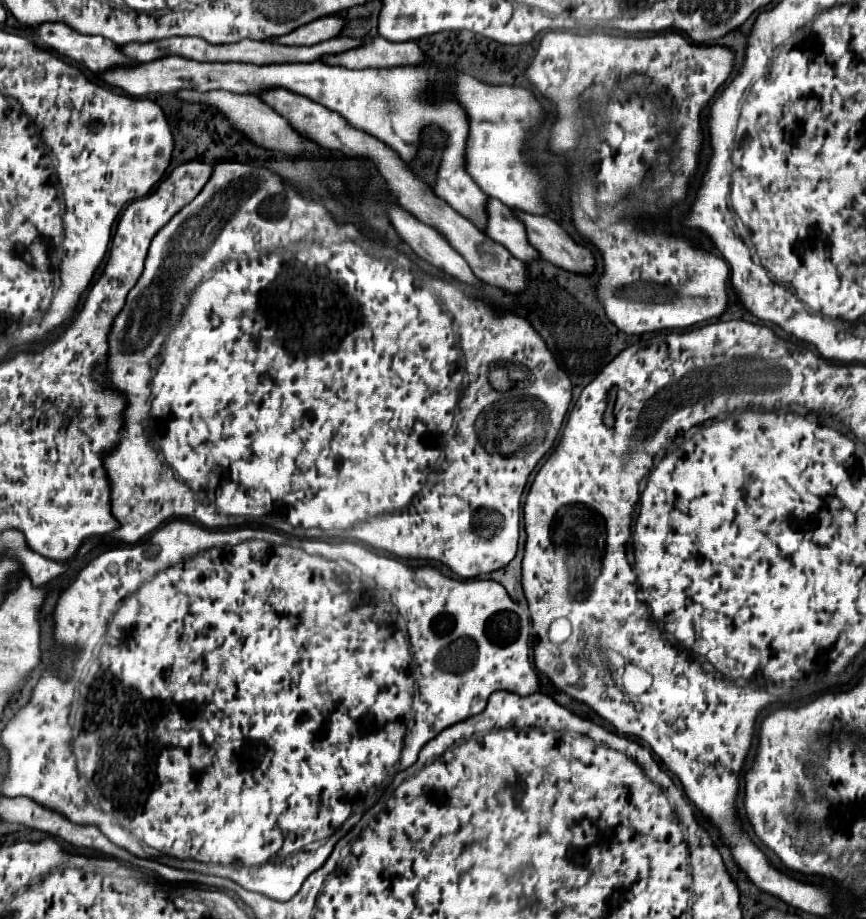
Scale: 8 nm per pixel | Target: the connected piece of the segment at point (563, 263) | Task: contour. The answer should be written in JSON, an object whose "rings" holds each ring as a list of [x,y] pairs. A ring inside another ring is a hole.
{"rings":[[[515,211],[527,227],[529,243],[539,249],[541,257],[563,271],[577,275],[591,275],[595,271],[595,255],[587,245],[575,243],[567,231],[555,221]]]}

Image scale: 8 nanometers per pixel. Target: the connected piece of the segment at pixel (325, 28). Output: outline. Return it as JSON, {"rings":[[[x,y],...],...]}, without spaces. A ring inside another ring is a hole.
{"rings":[[[331,15],[331,17],[321,17],[317,21],[311,21],[303,27],[297,27],[293,33],[287,33],[271,41],[279,41],[283,45],[317,45],[321,41],[341,35],[343,27],[345,27],[345,19],[341,15]]]}

